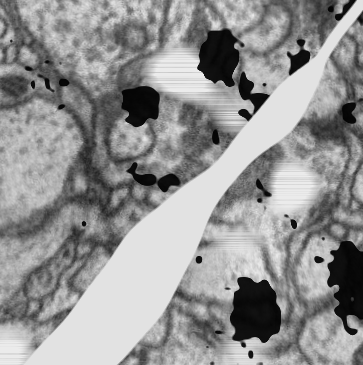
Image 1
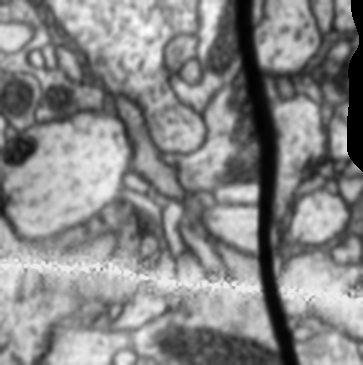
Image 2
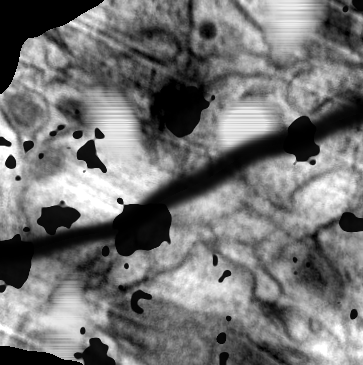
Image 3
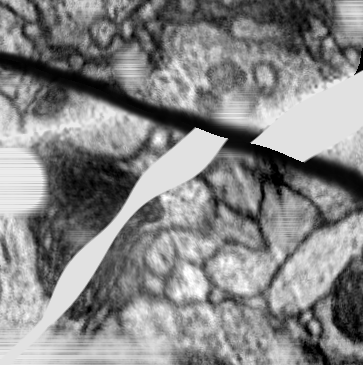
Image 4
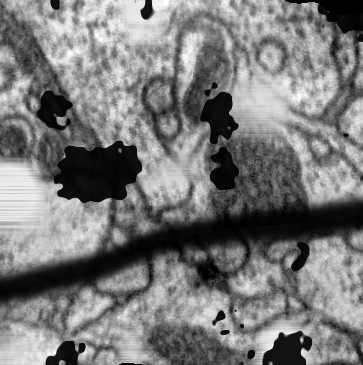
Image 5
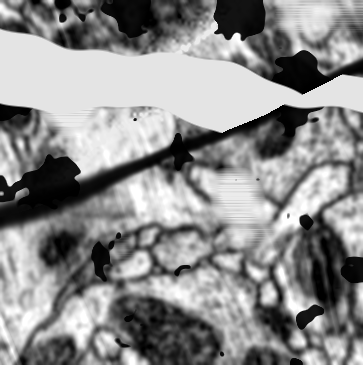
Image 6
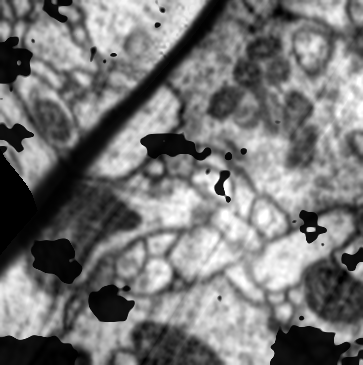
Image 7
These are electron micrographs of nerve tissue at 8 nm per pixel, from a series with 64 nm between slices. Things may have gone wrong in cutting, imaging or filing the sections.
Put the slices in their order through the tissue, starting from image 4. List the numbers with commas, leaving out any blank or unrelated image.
4, 7, 6, 3, 1, 2, 5

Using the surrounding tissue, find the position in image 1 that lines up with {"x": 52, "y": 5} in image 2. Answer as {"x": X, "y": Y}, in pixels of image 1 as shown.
{"x": 17, "y": 4}

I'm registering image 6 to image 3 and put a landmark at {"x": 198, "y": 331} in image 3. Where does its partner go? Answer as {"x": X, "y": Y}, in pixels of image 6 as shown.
{"x": 203, "y": 329}

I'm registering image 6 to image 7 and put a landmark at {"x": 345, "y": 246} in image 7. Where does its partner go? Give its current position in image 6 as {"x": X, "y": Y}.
{"x": 333, "y": 200}

